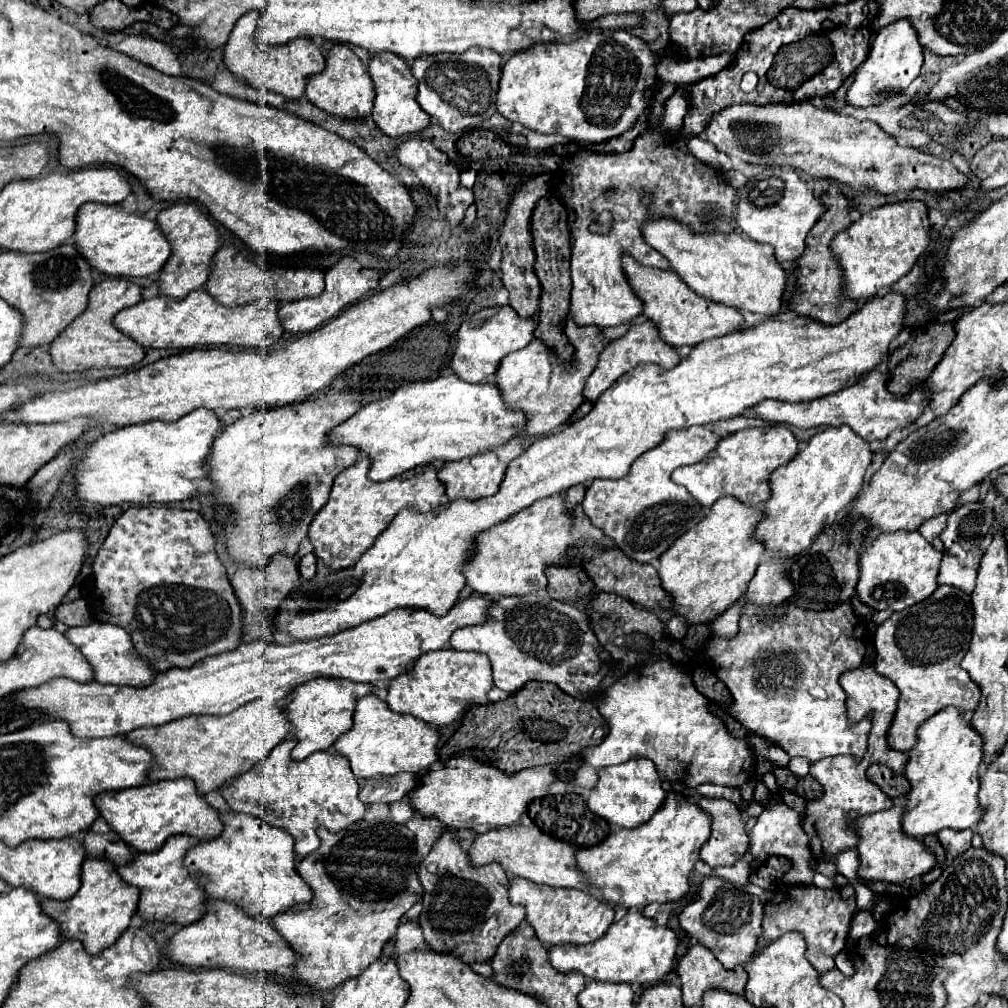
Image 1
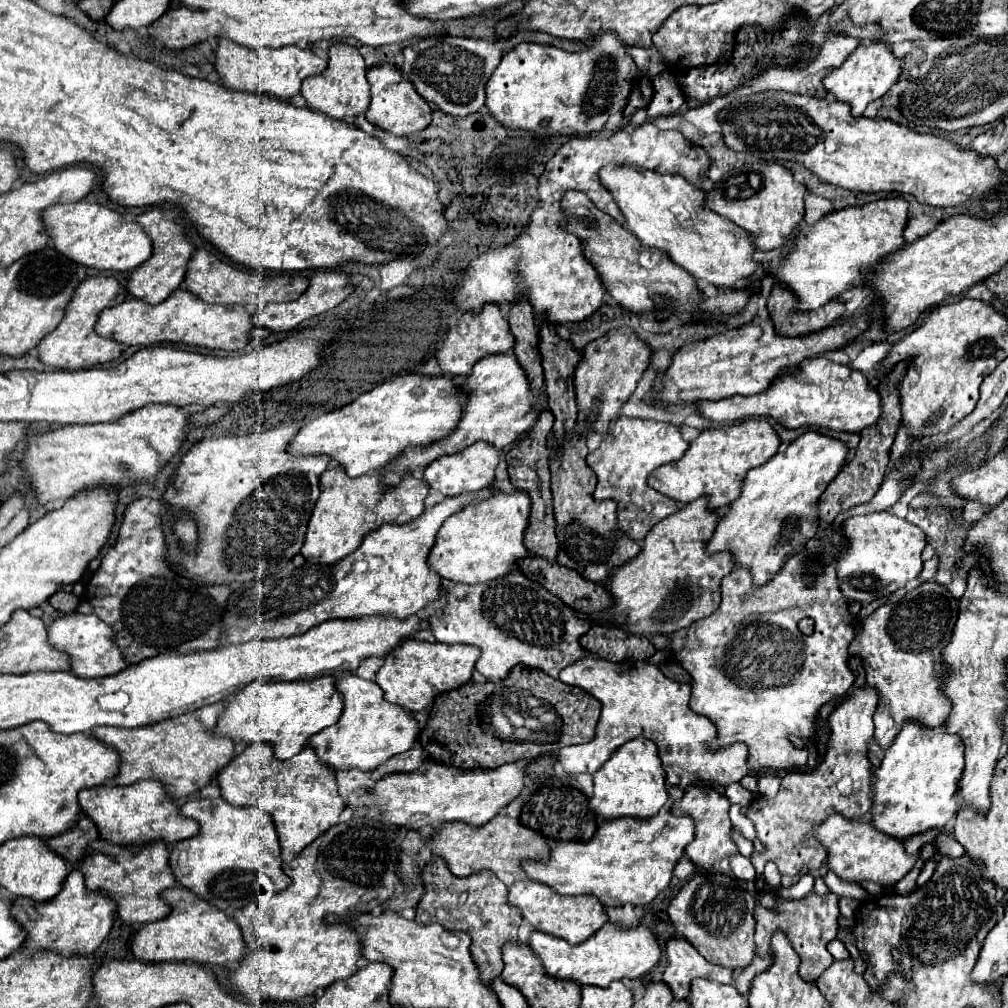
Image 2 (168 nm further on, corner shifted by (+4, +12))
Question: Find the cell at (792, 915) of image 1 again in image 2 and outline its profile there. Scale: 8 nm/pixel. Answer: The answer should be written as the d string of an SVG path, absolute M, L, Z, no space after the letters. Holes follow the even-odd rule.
M810 892L802 900L786 900L786 898L778 896L774 908L764 908L760 904L756 904L756 910L754 910L754 920L756 920L756 952L754 952L752 964L748 964L746 968L734 970L734 986L738 988L738 992L746 994L748 988L750 988L752 976L756 972L762 972L764 968L768 968L768 964L772 962L772 952L770 952L768 940L772 936L772 930L778 930L778 928L782 928L788 934L792 946L796 948L796 952L802 958L800 976L804 976L804 980L808 980L808 982L814 982L820 976L820 972L824 972L834 962L832 954L826 950L826 944L832 938L836 938L836 932L838 932L838 918L840 918L838 902L840 902L838 894L828 892L824 896L818 896L818 894Z

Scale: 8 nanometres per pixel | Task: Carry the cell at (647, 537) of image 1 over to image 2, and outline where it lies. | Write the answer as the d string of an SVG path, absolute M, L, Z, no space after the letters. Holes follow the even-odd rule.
M618 416L602 444L588 454L586 462L598 478L594 498L612 498L618 504L618 526L622 534L640 542L646 538L654 524L680 510L676 500L648 486L648 476L654 468L680 460L688 448L690 442L682 438L682 430L676 424Z

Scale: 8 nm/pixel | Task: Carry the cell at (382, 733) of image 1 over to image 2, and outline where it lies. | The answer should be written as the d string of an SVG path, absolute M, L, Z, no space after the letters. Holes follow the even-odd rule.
M346 674L338 678L338 690L344 694L342 718L310 738L310 746L316 750L318 758L332 766L334 770L362 770L370 772L384 764L390 756L402 754L416 746L420 736L418 722L398 704L384 700L376 682L358 678L356 674Z

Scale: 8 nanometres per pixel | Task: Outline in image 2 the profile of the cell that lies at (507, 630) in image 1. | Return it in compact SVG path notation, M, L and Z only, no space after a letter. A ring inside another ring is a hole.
M520 572L474 586L454 584L448 590L448 604L430 618L430 630L438 642L478 646L482 656L476 670L490 682L504 680L518 664L558 678L562 668L590 654L580 644L590 622L576 618L574 610L558 596Z

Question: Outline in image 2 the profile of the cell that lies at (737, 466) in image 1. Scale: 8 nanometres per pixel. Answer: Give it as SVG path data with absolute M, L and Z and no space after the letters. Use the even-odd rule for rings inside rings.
M748 418L736 424L710 428L690 444L688 452L680 460L656 468L648 478L648 484L658 488L658 492L666 494L668 498L684 504L700 496L710 496L710 508L718 510L732 504L732 500L740 496L740 488L748 470L768 462L778 452L778 448L780 438L764 418Z

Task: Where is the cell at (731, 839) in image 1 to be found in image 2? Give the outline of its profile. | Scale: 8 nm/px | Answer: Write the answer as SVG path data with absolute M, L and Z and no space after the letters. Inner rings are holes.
M702 786L686 788L684 798L676 802L676 806L672 808L674 814L690 814L696 822L696 838L692 844L688 844L686 856L702 870L712 870L722 858L728 858L738 852L738 846L732 840L732 822L730 822L728 810L730 810L730 802L724 794L716 792L714 788L702 788Z

